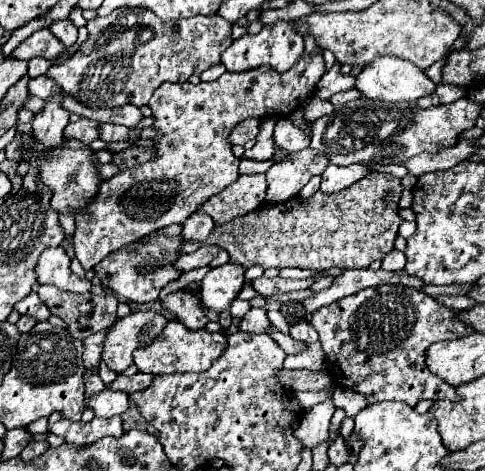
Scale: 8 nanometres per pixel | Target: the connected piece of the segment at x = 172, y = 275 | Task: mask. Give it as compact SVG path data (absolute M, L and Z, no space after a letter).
M151 236L149 242L143 242L137 246L129 244L117 252L111 252L107 258L103 258L93 270L101 278L103 286L119 294L127 302L155 302L159 300L159 294L163 286L171 280L177 280L181 272L173 268L173 262L177 258L177 250L181 246L183 238L169 238L169 236Z

